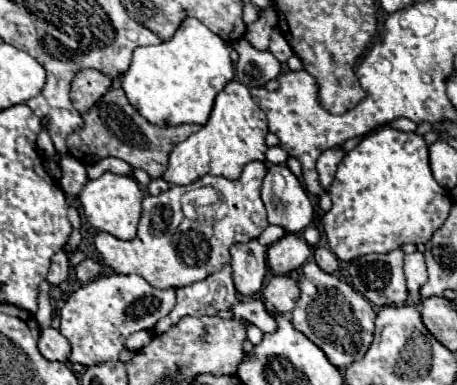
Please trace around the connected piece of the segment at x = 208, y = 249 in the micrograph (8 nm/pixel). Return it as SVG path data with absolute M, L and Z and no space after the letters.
M250 162L250 164L244 166L242 176L236 178L236 180L228 180L228 178L220 178L220 176L212 176L212 174L206 174L206 176L200 178L200 186L204 186L204 184L212 186L222 196L222 200L226 200L228 206L230 206L228 216L224 220L218 220L214 226L206 226L202 222L188 220L180 210L180 194L190 190L194 184L190 184L190 186L172 186L170 190L166 190L166 192L162 192L158 196L148 194L144 198L144 202L142 202L142 218L140 218L140 224L138 224L136 238L130 240L130 242L124 242L124 240L116 240L108 232L98 232L96 238L94 238L96 250L100 252L104 262L110 268L114 268L118 274L140 274L154 288L182 288L182 286L200 282L206 276L220 270L224 264L230 262L230 246L232 244L250 242L250 240L258 238L262 234L262 230L268 226L264 202L260 198L260 186L262 186L264 174L266 174L266 164L264 162Z

